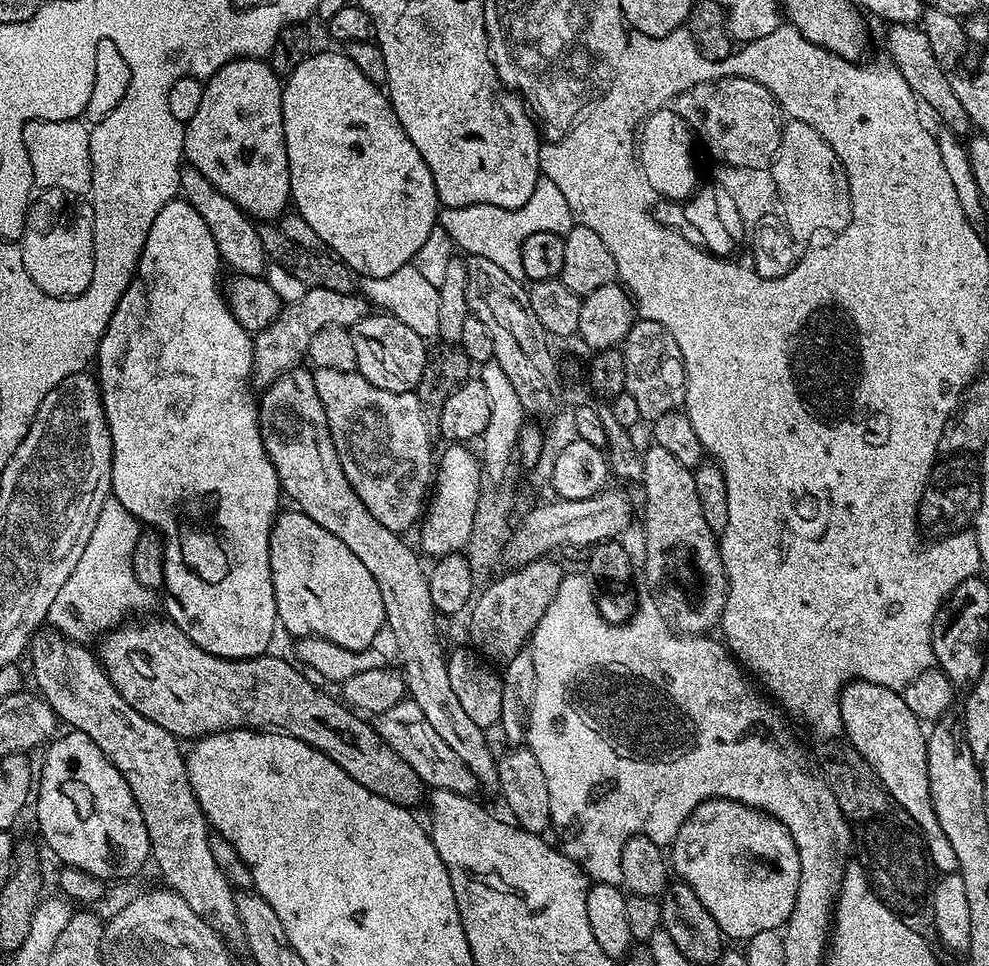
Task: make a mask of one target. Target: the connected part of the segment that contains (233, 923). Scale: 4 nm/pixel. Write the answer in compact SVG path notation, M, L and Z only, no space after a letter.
M40 630L33 635L30 645L30 657L32 656L32 676L36 679L39 695L43 696L44 701L55 710L57 717L61 721L68 723L69 729L77 732L84 732L89 738L90 742L94 742L94 746L98 746L102 750L102 754L106 754L106 758L110 758L110 762L120 771L122 778L126 778L126 782L130 786L130 794L134 794L134 802L140 807L142 814L142 822L146 822L146 834L148 835L148 846L150 849L151 859L156 860L156 864L160 867L160 872L164 875L164 880L171 891L177 892L190 906L190 910L194 910L194 914L198 914L198 918L202 918L206 923L213 928L214 931L219 932L224 937L225 941L237 942L243 941L244 931L240 925L238 918L238 910L236 909L237 893L234 891L230 881L226 878L226 874L222 874L222 870L218 870L218 862L214 862L214 854L210 854L210 842L208 837L210 835L210 825L208 819L204 816L204 811L200 808L198 798L194 794L194 790L188 781L188 766L186 763L185 753L180 753L182 747L181 741L177 737L172 736L166 730L162 730L162 726L158 726L158 722L150 722L150 718L142 718L142 714L138 714L138 710L134 710L134 706L130 706L130 702L126 702L126 698L122 698L122 694L118 694L116 687L110 682L110 678L104 672L104 665L100 663L95 655L92 656L87 652L83 643L69 640L66 636L61 636L55 630Z

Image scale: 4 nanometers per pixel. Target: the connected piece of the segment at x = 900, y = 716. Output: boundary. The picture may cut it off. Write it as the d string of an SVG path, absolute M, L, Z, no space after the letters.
M851 680L840 692L840 713L844 723L843 735L847 743L856 748L862 758L866 758L866 762L876 771L888 793L898 802L898 806L902 806L902 810L906 810L906 814L910 814L910 818L914 818L914 822L920 827L933 869L940 874L957 871L958 857L950 846L950 838L942 834L942 826L938 826L938 814L934 814L934 802L930 802L926 728L918 717L910 714L910 706L906 706L903 695L897 689L878 686L874 682Z

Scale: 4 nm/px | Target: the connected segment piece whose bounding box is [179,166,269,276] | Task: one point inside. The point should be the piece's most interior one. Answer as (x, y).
(235, 233)

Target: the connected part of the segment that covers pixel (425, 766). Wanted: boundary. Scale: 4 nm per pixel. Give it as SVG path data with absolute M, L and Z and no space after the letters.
M406 698L398 702L398 706L375 717L374 727L377 734L403 760L410 762L414 774L418 774L421 785L429 789L450 790L463 796L472 796L477 791L475 774L465 766L462 758L458 758L458 754L454 754L454 750L450 750L450 746L446 746L446 742L442 742L439 734L434 734L434 726L430 726L430 721L422 714L422 710L418 710L418 706L412 699Z

